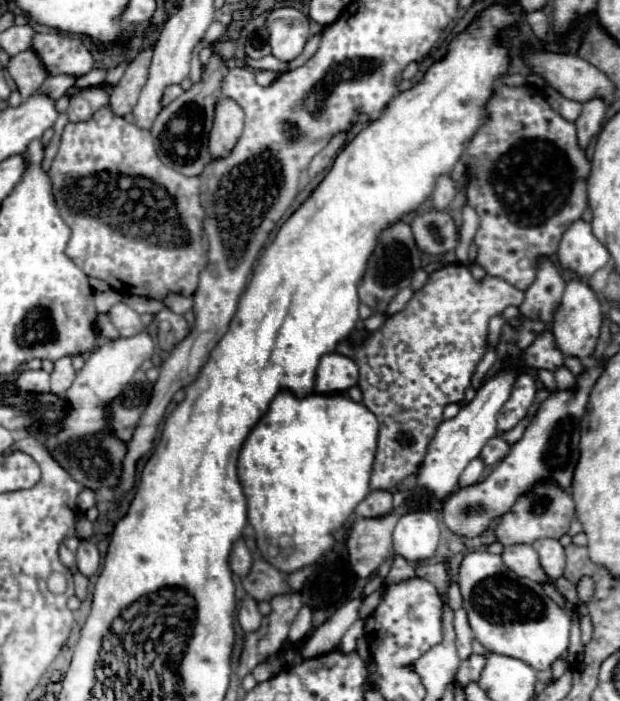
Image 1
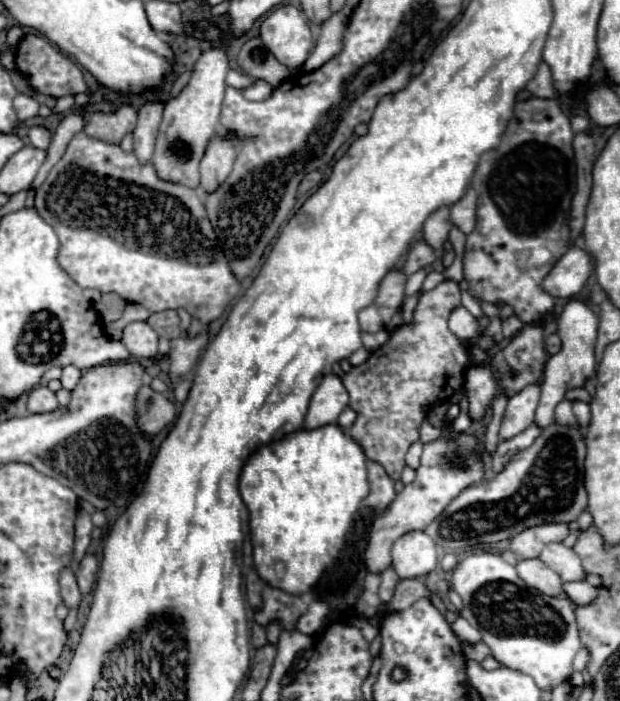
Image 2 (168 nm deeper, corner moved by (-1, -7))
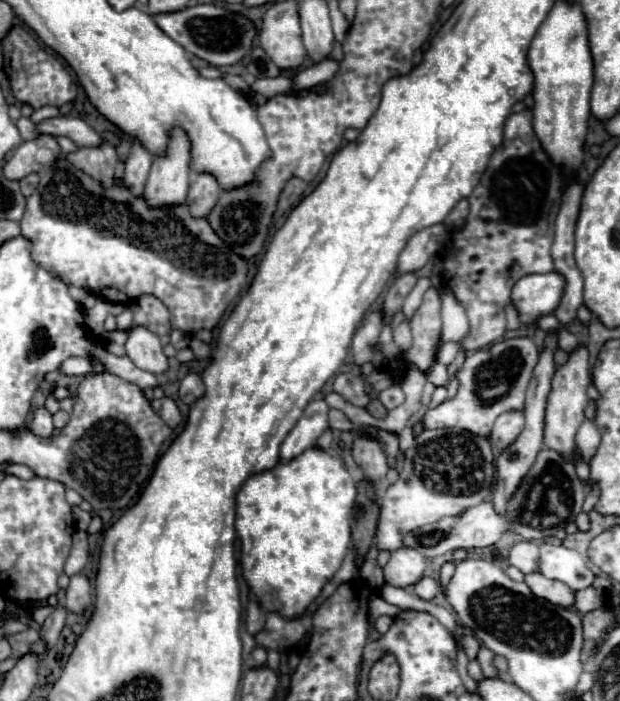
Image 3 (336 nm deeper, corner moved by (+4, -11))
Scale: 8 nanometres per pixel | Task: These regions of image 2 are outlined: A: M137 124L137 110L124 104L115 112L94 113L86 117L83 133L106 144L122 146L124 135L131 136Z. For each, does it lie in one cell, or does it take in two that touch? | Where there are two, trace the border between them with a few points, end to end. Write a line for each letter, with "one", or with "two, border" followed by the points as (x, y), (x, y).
A: one

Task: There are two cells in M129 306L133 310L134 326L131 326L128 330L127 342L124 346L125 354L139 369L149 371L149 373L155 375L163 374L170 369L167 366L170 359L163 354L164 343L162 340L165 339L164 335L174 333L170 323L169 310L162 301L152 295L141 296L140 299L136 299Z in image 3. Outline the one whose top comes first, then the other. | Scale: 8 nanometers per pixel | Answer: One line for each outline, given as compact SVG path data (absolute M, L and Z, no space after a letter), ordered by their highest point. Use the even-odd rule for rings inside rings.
M144 295L129 306L133 310L134 324L147 327L151 332L158 335L161 340L165 339L164 335L174 333L170 323L169 310L157 297Z
M136 325L128 330L125 342L125 354L139 369L158 375L170 369L170 359L163 353L164 343L161 338L147 327Z

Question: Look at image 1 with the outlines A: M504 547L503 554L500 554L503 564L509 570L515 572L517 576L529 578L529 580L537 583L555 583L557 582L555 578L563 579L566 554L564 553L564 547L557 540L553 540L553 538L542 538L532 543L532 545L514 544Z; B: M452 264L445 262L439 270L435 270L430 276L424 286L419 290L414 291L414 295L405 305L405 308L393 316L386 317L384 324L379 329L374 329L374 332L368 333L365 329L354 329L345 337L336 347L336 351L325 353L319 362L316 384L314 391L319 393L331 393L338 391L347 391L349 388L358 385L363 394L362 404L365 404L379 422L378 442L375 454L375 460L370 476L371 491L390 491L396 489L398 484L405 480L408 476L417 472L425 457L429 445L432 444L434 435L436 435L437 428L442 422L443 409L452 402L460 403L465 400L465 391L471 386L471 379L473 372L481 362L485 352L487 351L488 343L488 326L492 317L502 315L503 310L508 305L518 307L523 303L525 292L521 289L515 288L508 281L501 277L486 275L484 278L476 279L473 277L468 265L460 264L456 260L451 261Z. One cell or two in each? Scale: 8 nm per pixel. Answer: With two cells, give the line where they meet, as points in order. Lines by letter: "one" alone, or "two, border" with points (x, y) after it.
A: two, border (532, 545), (541, 569), (551, 581)
B: two, border (335, 351), (355, 361), (359, 373), (358, 384)

